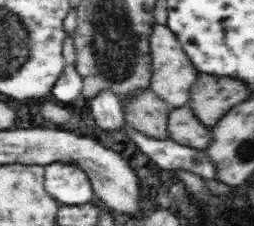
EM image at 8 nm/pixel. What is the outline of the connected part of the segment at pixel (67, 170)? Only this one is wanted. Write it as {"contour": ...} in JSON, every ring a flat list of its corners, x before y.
{"contour":[[58,161,47,165,44,184,58,204,78,206,94,198,88,175,72,162]]}

